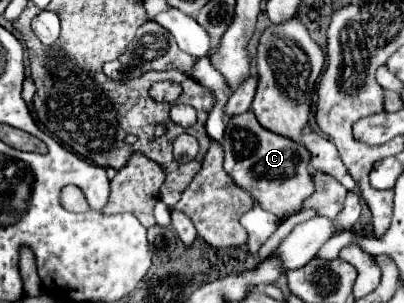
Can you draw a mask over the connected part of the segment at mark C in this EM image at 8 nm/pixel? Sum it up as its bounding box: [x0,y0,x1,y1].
[223,78,315,220]

